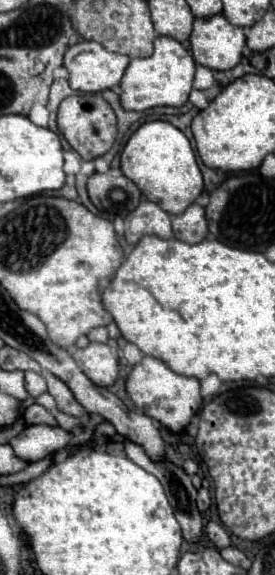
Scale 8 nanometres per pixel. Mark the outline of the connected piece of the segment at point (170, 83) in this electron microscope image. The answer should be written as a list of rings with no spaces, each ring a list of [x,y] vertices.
[[[158,36],[154,40],[154,52],[148,58],[132,58],[120,88],[120,102],[124,110],[148,110],[154,106],[182,106],[186,104],[190,92],[192,92],[192,80],[194,80],[196,64],[192,54],[174,38]]]

